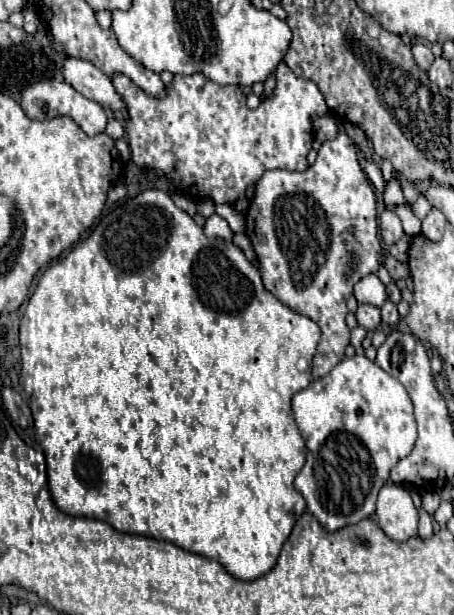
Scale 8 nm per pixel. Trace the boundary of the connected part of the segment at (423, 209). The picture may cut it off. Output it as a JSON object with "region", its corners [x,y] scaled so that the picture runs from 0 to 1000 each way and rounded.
{"region":[[[927,315],[927,319],[923,319],[923,325],[905,335],[905,341],[910,341],[910,348],[914,348],[923,358],[932,358],[932,354],[945,348],[949,332],[945,332],[945,328],[941,328],[941,322]]]}

